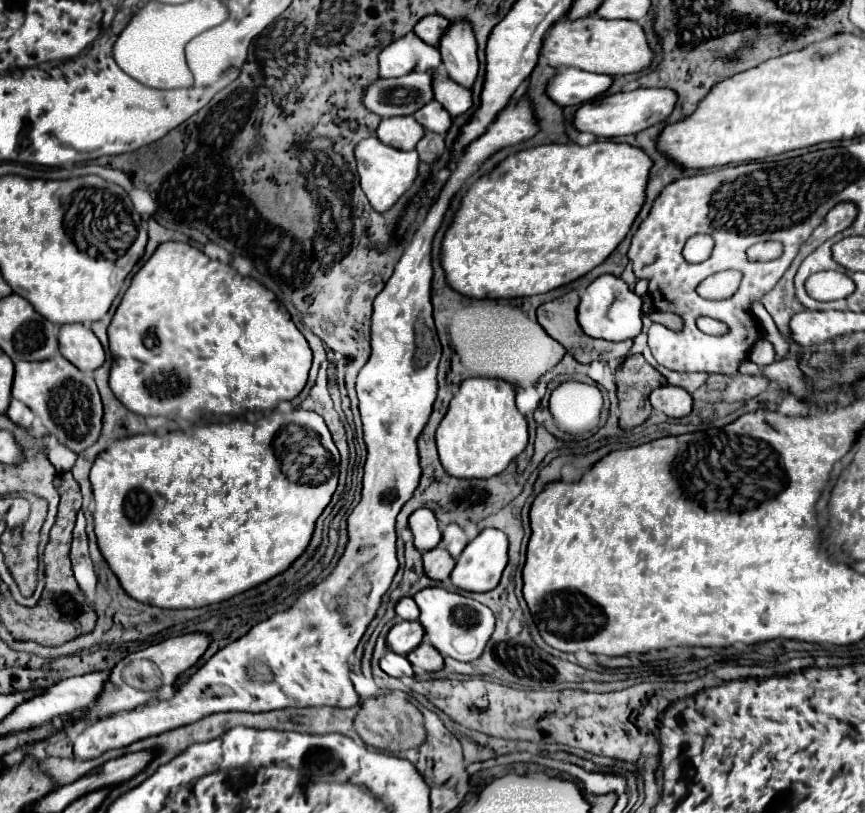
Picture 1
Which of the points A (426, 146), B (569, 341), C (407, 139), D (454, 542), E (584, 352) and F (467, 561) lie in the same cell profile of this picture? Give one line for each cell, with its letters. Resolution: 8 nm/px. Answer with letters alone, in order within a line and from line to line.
A
B E
C
D
F

